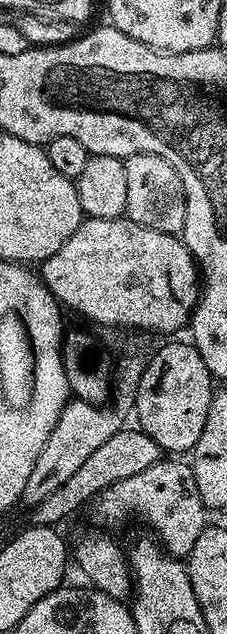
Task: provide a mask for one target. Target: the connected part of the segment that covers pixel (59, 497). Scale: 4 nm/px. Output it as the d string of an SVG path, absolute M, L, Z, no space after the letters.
M125 427L117 435L113 435L108 442L101 443L101 446L97 447L84 463L81 463L80 470L67 483L35 505L30 510L30 522L34 525L58 526L61 524L59 522L79 510L87 499L92 500L98 496L99 491L107 489L113 482L141 474L147 467L159 461L162 455L163 450L155 440L148 437L146 432L133 427Z

